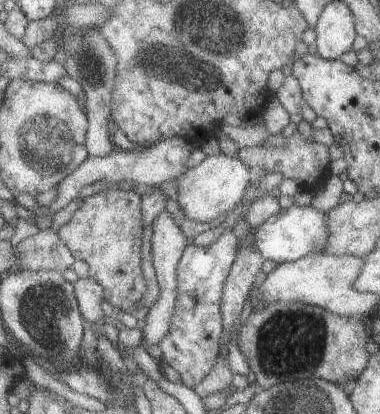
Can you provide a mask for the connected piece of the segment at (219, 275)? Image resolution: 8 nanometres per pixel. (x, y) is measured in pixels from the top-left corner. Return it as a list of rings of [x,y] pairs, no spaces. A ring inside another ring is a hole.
[[[226,231],[210,246],[190,245],[179,264],[179,295],[170,334],[160,347],[163,363],[171,365],[181,375],[181,382],[196,390],[215,369],[221,357],[221,342],[225,333],[223,298],[227,280],[239,255],[241,238],[237,232]]]

